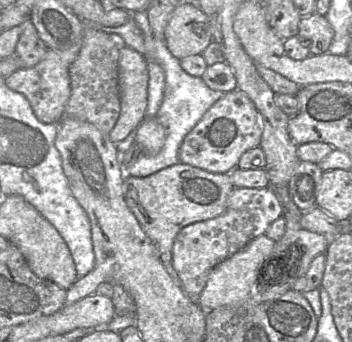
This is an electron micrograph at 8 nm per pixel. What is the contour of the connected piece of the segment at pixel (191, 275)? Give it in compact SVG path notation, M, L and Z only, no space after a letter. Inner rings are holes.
M271 186L264 188L234 187L221 215L183 227L174 239L173 266L183 290L189 296L197 298L203 291L208 276L215 266L243 249L258 236L265 234L271 223L281 216L283 216L283 209Z

